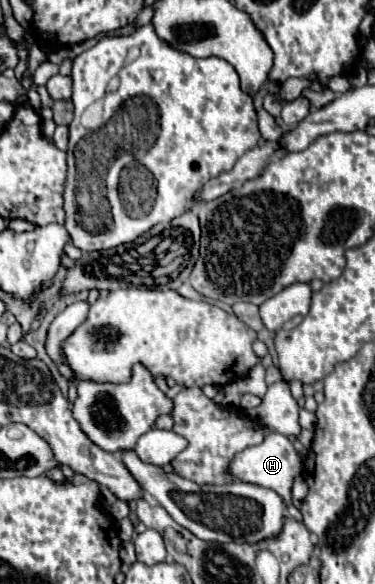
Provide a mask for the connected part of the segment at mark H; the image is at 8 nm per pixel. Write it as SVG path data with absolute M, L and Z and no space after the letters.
M270 433L260 445L254 445L254 447L248 447L244 449L242 453L238 453L234 457L234 461L230 463L230 473L240 479L240 481L246 481L246 483L254 483L254 485L260 485L260 487L268 487L272 491L276 491L278 495L282 495L286 507L288 507L288 516L302 521L302 515L300 511L292 505L292 499L290 499L290 491L292 491L292 483L294 479L302 473L302 459L298 455L298 451L294 449L292 441L280 433Z

